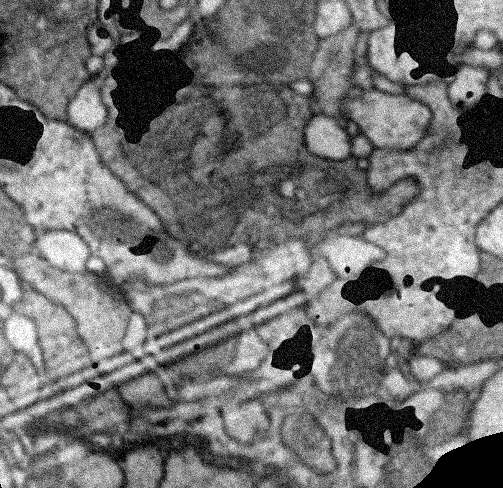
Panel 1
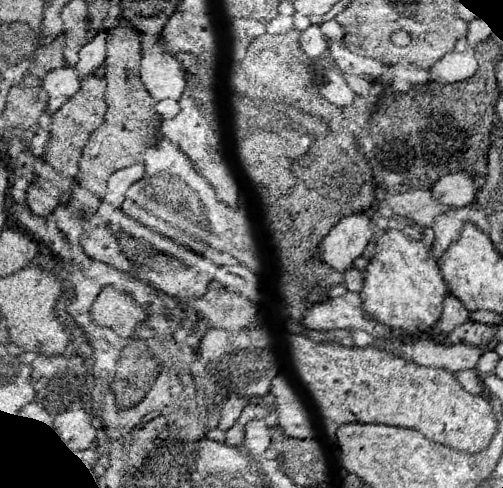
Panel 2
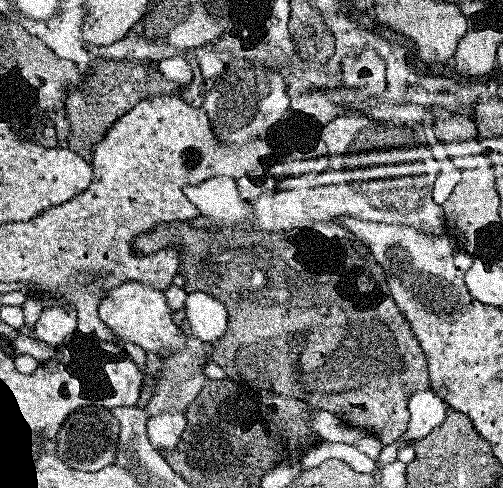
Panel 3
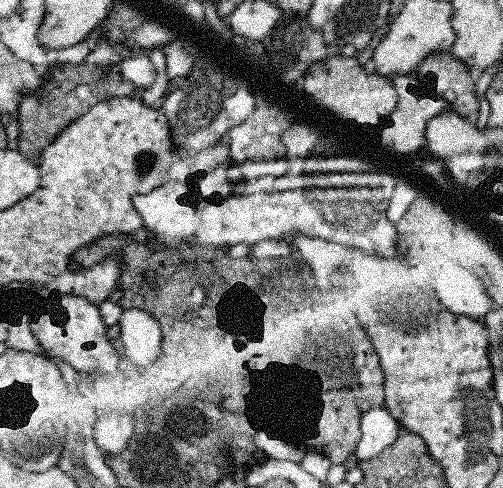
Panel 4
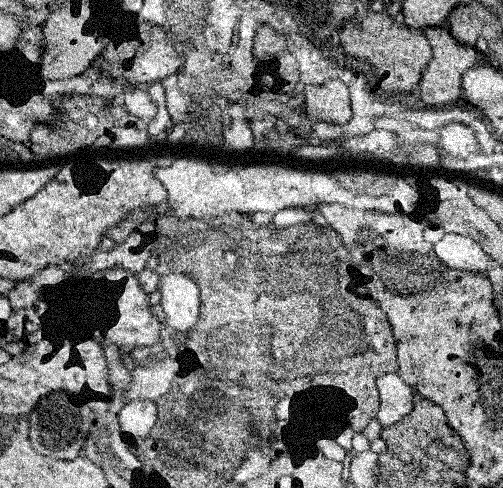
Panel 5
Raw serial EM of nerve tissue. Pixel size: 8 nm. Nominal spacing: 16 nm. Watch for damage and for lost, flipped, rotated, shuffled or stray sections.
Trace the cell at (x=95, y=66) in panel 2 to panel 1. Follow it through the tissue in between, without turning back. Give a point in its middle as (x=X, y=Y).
(x=9, y=286)

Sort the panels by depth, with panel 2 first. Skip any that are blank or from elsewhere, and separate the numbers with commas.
2, 5, 4, 3, 1

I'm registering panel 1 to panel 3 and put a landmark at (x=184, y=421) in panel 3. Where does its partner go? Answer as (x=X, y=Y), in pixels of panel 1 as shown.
(x=317, y=31)

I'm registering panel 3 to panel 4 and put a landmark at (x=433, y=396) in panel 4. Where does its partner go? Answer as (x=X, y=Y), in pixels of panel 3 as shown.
(x=474, y=377)

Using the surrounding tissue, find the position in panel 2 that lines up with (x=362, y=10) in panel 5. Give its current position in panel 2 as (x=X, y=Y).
(x=27, y=355)

